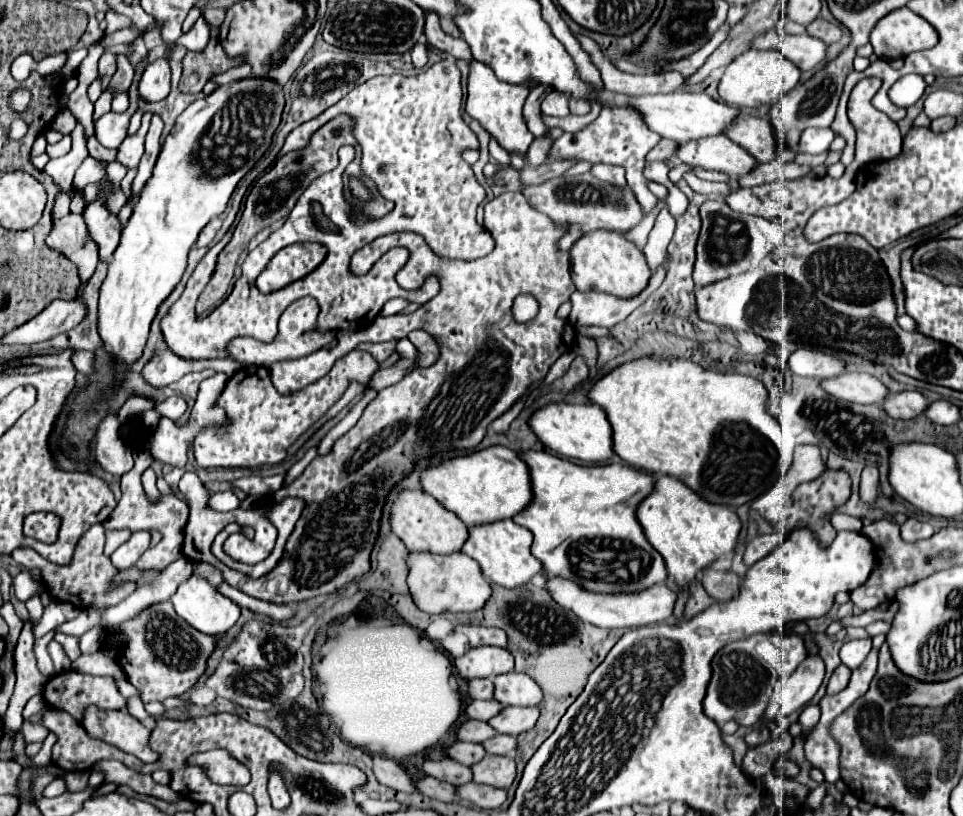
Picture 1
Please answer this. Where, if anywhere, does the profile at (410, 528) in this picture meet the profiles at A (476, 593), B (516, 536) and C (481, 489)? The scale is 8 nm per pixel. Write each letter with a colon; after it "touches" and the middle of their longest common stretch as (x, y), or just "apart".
A: touches (435, 553)
B: touches (465, 539)
C: touches (446, 508)

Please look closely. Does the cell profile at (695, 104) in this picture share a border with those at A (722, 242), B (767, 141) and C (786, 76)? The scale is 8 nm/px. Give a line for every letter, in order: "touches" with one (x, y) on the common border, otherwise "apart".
A: apart
B: touches (733, 123)
C: touches (730, 104)

